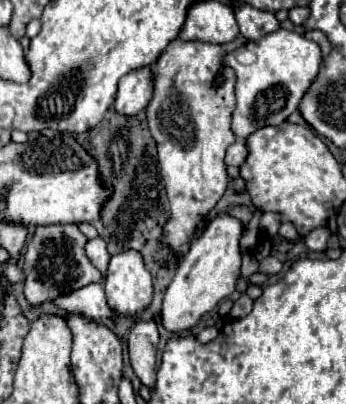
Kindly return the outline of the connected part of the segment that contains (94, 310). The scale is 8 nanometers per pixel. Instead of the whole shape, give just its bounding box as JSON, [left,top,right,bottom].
[54,284,116,320]

